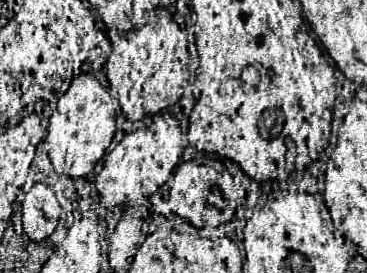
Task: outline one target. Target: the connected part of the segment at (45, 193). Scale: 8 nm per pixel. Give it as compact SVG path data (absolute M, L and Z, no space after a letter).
M36 182L22 202L22 226L28 238L40 242L58 226L60 204L54 190L46 182Z

